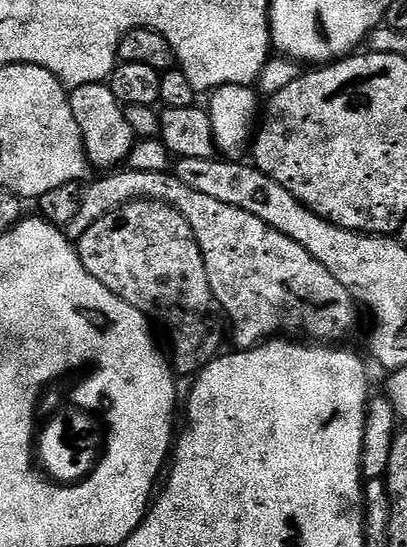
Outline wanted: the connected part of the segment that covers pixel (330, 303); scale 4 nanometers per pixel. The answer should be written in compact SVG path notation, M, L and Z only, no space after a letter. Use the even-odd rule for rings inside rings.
M118 168L103 173L82 191L80 209L72 224L64 227L67 238L77 240L108 212L116 212L129 202L163 202L168 204L188 224L204 256L210 287L215 303L221 313L234 321L234 346L249 350L273 339L281 330L295 330L295 335L305 336L318 344L338 344L350 334L354 326L354 297L296 240L288 240L284 232L276 232L264 220L232 208L232 204L220 204L212 196L204 196L188 184L176 180L172 172L140 172L129 168Z

